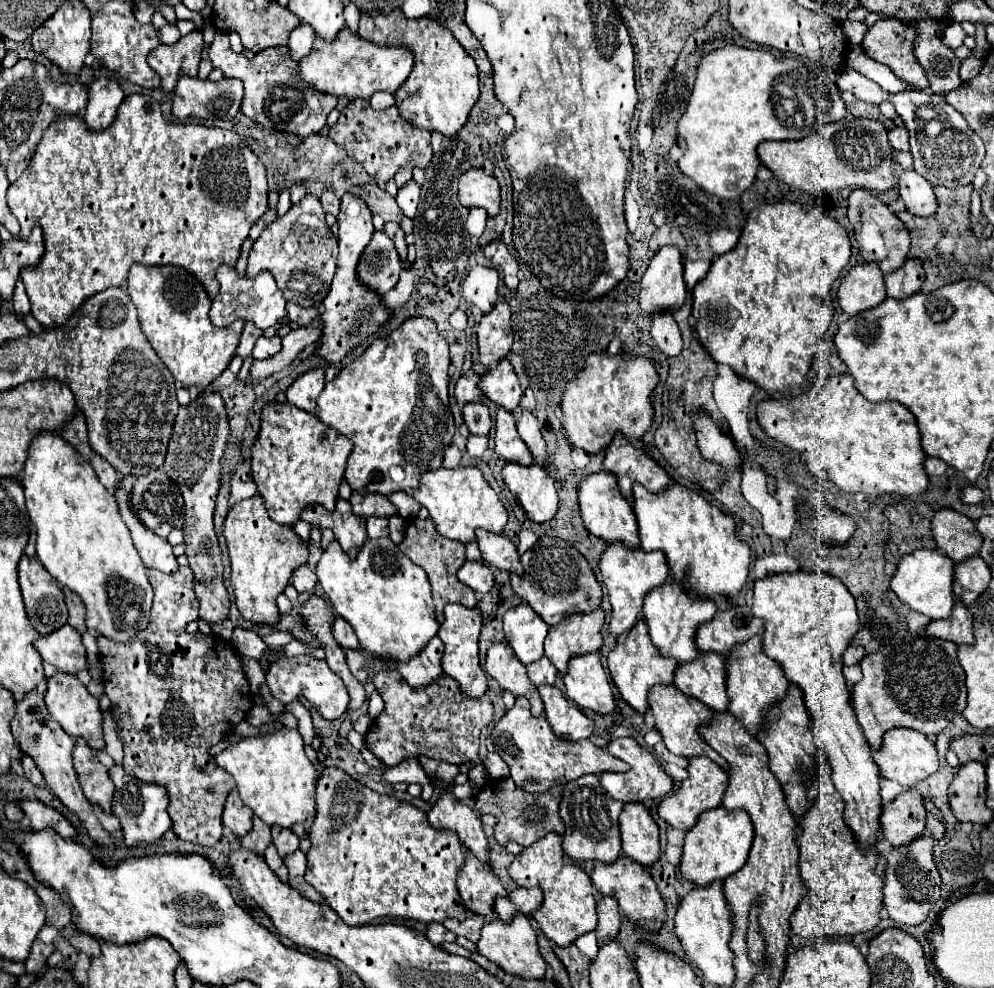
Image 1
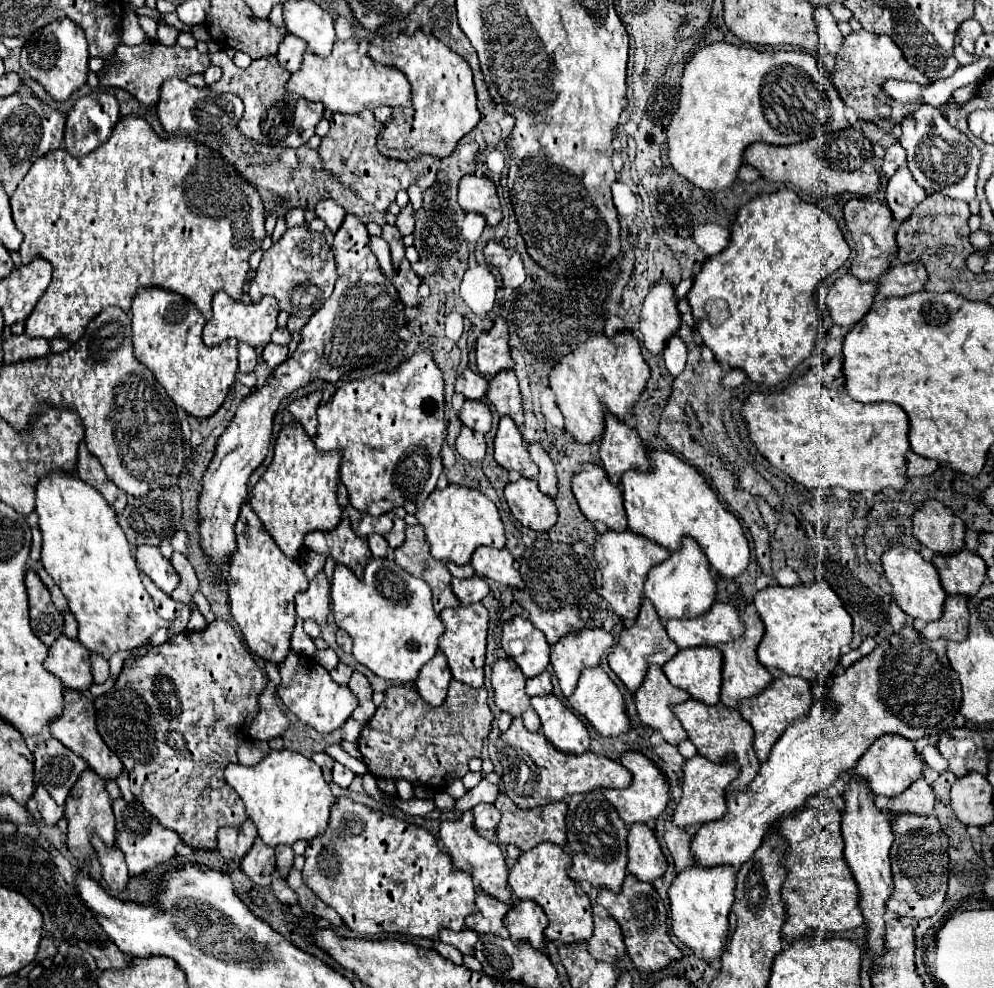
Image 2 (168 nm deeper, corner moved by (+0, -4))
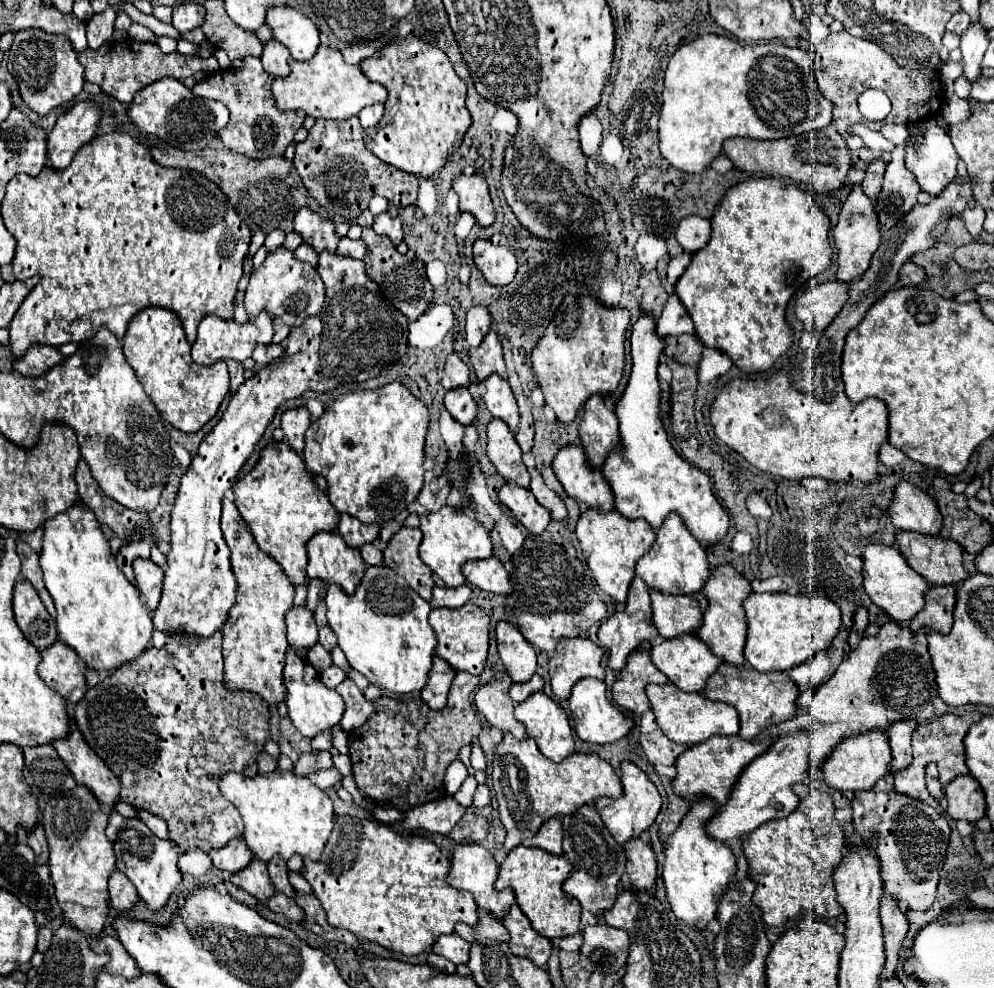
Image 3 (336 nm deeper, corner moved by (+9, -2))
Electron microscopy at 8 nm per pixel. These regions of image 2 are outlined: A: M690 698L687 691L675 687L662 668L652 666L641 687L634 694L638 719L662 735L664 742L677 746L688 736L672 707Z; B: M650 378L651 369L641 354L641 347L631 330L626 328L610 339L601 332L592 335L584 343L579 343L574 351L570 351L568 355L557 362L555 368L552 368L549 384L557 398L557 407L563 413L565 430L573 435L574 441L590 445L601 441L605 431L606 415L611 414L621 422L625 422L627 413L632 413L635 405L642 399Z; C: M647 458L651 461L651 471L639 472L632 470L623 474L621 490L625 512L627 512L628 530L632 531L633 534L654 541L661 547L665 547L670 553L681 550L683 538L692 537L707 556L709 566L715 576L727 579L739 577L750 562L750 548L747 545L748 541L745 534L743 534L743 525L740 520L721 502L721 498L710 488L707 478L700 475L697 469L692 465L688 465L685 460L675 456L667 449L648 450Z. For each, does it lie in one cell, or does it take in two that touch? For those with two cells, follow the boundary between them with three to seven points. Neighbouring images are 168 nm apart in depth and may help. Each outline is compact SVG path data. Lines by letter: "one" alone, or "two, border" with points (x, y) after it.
A: one
B: one
C: one

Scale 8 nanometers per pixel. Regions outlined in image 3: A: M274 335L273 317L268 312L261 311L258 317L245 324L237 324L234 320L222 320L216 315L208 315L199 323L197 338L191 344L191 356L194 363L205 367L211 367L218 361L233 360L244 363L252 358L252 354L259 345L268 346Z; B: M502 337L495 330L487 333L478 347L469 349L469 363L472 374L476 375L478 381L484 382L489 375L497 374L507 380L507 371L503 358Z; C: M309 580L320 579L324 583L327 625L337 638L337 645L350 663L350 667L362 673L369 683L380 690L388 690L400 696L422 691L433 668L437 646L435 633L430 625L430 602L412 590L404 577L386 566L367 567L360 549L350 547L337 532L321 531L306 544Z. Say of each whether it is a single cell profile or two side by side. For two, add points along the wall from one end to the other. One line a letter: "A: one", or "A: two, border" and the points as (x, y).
A: one
B: one
C: two, border (368, 567), (352, 594), (344, 592), (336, 585), (330, 585), (325, 590)

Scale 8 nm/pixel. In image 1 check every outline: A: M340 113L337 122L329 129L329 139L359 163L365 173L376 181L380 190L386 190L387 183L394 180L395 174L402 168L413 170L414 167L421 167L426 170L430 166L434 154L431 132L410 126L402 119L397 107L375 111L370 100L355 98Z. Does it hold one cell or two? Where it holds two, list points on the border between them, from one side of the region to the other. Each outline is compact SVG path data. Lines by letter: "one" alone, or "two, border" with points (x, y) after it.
A: one

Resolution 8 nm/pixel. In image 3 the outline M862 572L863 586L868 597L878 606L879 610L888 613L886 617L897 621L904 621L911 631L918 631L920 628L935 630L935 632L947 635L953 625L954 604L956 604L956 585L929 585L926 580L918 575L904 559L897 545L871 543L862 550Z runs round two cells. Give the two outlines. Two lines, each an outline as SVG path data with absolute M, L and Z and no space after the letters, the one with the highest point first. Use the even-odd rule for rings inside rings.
M871 543L862 550L862 572L863 586L868 597L878 606L879 610L888 613L886 617L897 621L909 623L924 607L924 593L926 593L929 584L918 575L904 559L897 545Z
M929 585L924 593L925 605L907 623L911 631L920 628L935 630L947 635L953 625L954 604L956 604L956 585Z

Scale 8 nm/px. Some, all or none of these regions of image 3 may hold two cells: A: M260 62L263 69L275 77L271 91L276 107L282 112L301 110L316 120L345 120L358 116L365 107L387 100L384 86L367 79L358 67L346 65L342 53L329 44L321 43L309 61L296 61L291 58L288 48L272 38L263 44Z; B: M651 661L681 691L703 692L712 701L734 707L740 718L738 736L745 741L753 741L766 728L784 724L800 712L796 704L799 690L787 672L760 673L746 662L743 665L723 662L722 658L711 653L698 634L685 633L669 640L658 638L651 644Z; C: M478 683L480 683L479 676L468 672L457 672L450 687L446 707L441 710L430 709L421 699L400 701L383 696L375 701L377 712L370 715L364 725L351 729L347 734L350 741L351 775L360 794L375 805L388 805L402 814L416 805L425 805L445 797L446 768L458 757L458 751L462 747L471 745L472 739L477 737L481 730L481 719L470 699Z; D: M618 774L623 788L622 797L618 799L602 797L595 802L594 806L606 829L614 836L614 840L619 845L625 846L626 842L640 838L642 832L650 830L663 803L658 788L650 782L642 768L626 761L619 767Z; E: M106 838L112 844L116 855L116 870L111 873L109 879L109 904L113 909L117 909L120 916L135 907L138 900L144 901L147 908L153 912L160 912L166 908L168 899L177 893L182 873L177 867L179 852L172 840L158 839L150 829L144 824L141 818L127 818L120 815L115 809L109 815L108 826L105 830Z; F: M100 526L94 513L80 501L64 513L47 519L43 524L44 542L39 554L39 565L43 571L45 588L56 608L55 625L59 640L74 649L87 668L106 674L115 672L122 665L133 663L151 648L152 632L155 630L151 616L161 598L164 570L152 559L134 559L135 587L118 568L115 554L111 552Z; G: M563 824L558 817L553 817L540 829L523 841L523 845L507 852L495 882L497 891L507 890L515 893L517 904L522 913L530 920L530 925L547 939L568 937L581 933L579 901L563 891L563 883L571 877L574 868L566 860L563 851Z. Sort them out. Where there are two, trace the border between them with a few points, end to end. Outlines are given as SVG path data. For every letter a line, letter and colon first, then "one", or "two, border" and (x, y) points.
A: two, border (291, 58), (288, 61), (290, 71), (285, 76), (277, 76), (275, 78)
B: two, border (723, 662), (706, 680), (703, 691)
C: one
D: one
E: two, border (117, 869), (133, 885), (139, 899)
F: two, border (136, 586), (140, 599), (151, 613)
G: two, border (523, 845), (537, 846), (551, 854), (563, 856)

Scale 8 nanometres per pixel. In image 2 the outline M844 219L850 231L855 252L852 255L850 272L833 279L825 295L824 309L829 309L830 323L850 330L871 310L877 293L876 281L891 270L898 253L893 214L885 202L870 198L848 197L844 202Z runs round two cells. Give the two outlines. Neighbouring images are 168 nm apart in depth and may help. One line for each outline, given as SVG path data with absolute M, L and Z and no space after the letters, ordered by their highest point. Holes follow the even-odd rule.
M848 197L848 201L844 202L844 219L855 243L850 272L864 282L876 283L891 270L898 253L892 211L885 202L879 200Z
M851 272L833 282L829 283L824 309L829 309L831 324L850 330L871 310L877 293L876 283L857 279Z

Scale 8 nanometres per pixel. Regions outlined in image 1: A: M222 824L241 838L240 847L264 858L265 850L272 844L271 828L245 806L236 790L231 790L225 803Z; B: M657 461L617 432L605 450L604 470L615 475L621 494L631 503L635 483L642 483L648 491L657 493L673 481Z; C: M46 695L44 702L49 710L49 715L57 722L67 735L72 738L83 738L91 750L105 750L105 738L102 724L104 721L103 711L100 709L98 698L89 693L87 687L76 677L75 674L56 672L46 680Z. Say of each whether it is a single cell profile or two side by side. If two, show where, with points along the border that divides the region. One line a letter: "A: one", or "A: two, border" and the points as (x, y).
A: two, border (254, 815), (251, 818), (252, 826), (250, 830), (241, 838)
B: one
C: one

